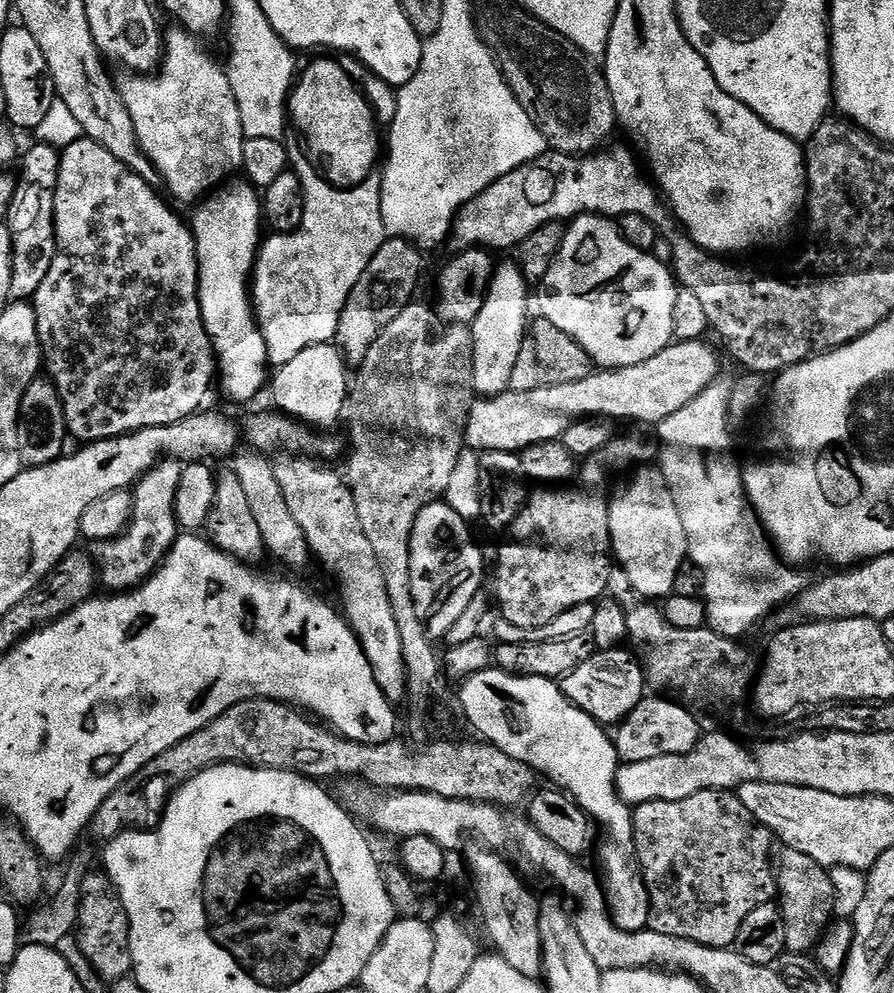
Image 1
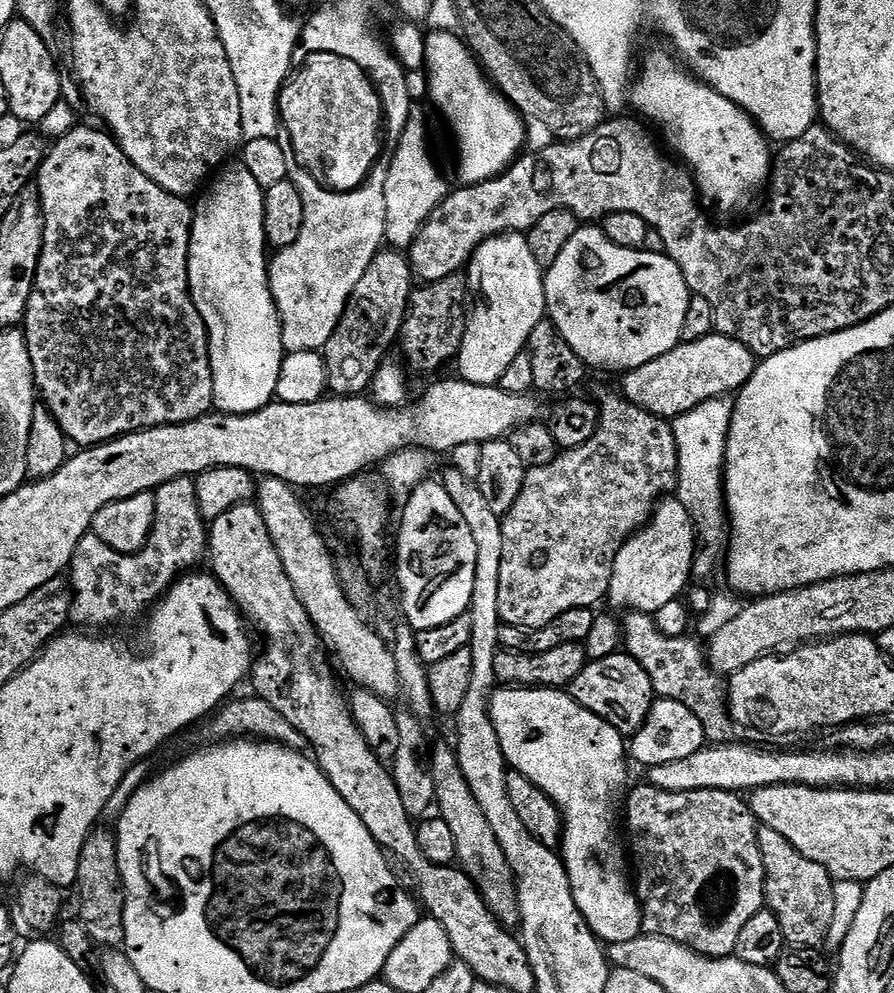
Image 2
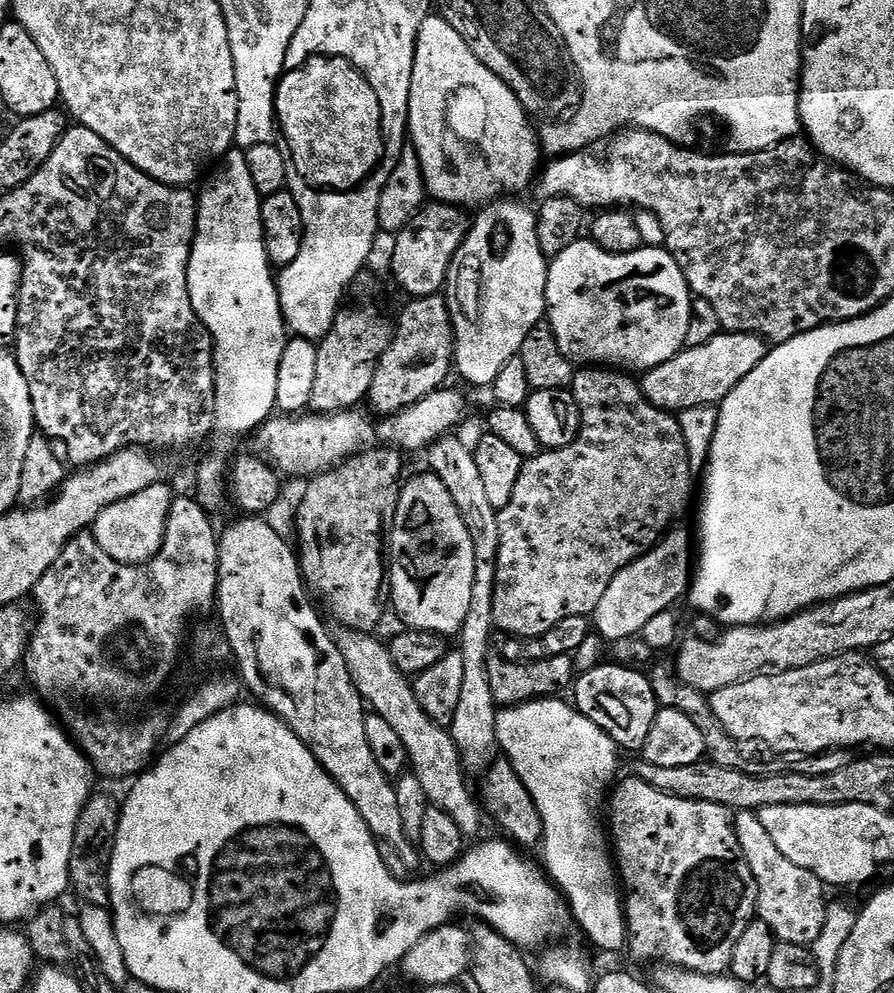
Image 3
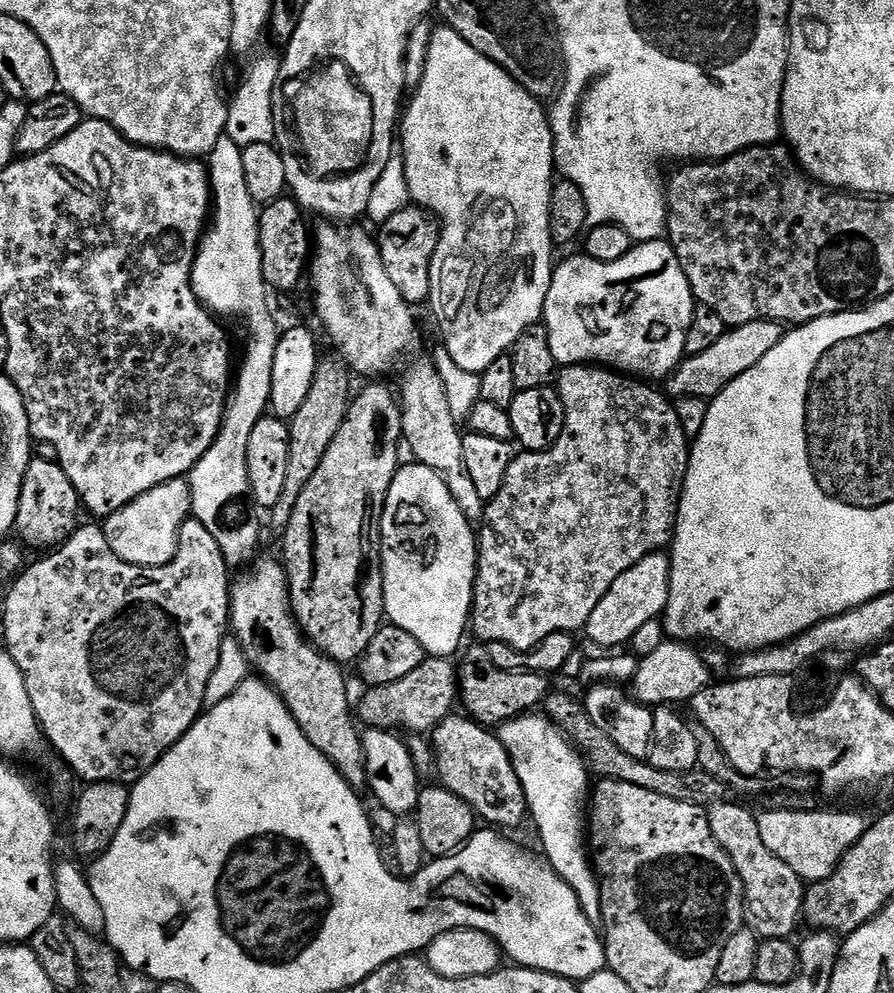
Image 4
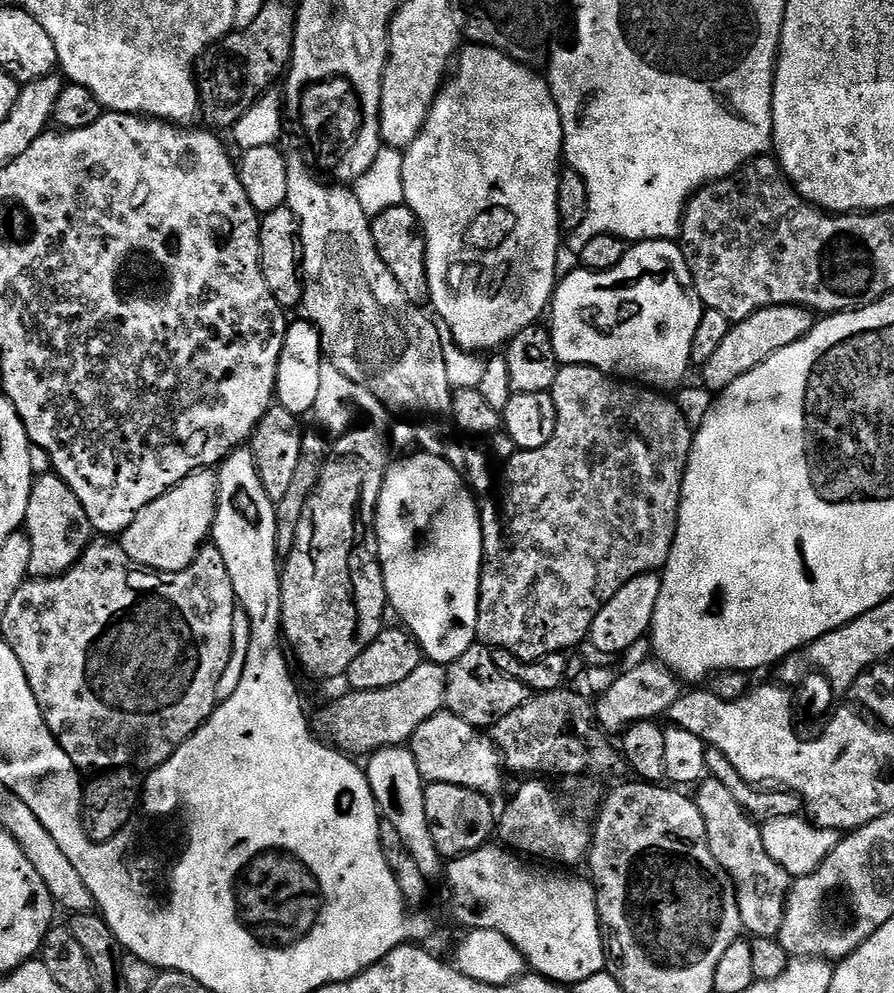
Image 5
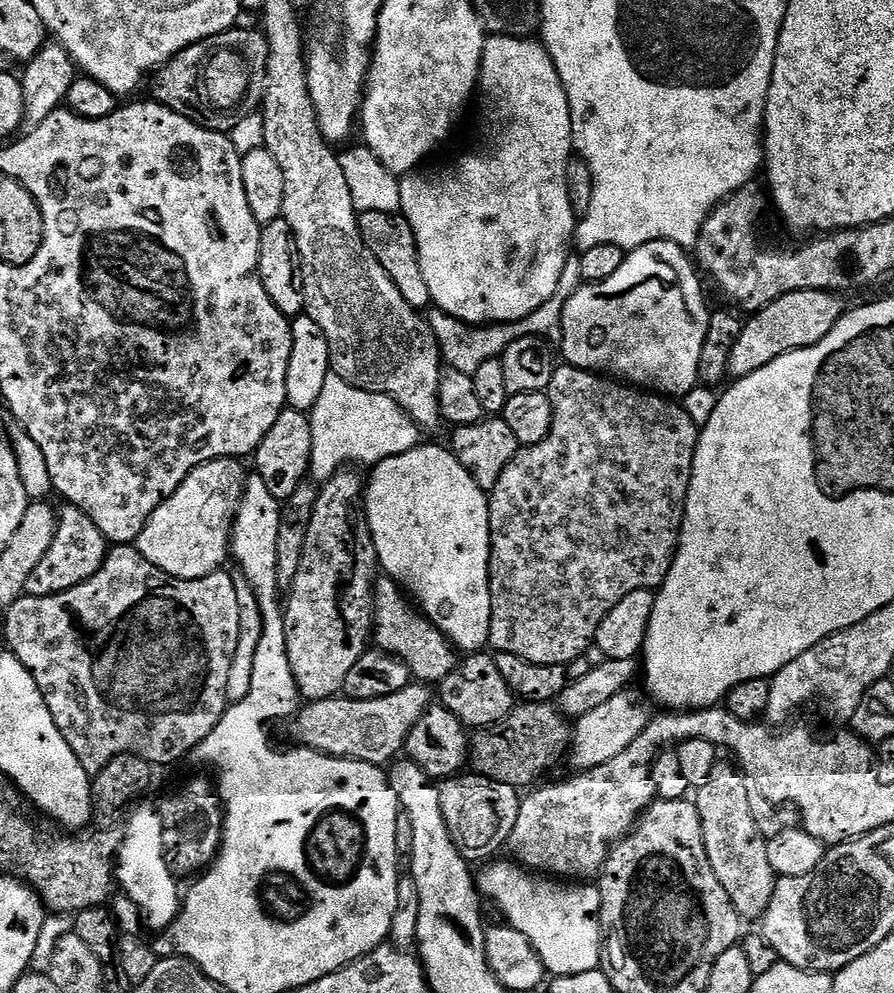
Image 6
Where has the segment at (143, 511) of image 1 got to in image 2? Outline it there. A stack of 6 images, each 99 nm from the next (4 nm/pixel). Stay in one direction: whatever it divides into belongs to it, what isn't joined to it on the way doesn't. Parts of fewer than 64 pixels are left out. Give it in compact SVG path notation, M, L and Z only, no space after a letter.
M183 476L166 482L158 490L158 511L152 533L140 551L131 554L119 552L106 546L106 542L102 542L102 538L98 538L95 534L86 535L78 542L70 565L70 573L72 572L70 585L74 593L72 607L75 615L80 615L88 624L116 624L123 616L132 616L135 612L142 611L144 607L147 609L155 605L181 574L195 569L192 568L195 564L202 562L204 564L208 555L209 529L198 506L195 479Z

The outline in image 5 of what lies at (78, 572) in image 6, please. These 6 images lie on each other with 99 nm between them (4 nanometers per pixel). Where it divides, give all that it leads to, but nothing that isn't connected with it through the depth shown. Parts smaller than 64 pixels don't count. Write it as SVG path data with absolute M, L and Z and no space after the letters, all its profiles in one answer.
M37 475L32 482L30 502L26 506L26 518L22 528L30 542L29 577L33 580L45 580L51 576L61 576L86 550L94 538L94 529L82 502L74 495L74 490L58 475Z

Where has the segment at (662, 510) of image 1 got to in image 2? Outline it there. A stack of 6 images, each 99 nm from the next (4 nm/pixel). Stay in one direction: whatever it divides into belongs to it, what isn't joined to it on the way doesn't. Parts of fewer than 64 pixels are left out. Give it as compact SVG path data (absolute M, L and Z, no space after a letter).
M665 498L656 506L652 519L640 529L636 535L631 536L618 550L618 558L614 562L612 581L608 587L607 603L616 608L624 608L628 612L647 612L654 614L666 606L666 602L674 602L685 595L689 587L688 579L694 576L694 565L698 551L698 537L696 525L692 523L686 506L682 506L679 498Z

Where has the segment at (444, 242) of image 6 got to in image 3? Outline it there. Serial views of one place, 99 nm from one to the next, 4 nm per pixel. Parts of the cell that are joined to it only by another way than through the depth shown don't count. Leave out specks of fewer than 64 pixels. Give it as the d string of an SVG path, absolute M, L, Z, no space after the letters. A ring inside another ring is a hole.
M440 14L428 15L422 22L422 26L418 30L418 38L416 39L413 80L410 82L407 131L407 135L410 137L410 144L415 148L417 158L420 160L420 170L424 178L425 189L427 189L431 195L433 192L433 194L436 195L433 197L435 197L437 201L457 206L469 206L468 204L480 204L483 200L496 200L499 196L506 195L507 192L520 192L527 184L529 187L529 185L533 183L534 177L537 175L538 165L541 163L540 156L542 157L542 148L538 143L538 132L532 129L531 123L533 124L533 121L518 102L518 98L506 86L506 82L502 82L502 78L498 78L493 74L493 72L472 53L468 43L460 37L458 30L454 30L454 26L450 21L444 19L443 15ZM500 200L497 204L492 204L489 208L484 208L477 214L476 220L471 221L468 235L464 237L459 250L456 251L456 257L452 259L452 267L450 272L450 288L452 284L452 296L447 297L448 313L452 319L452 334L454 337L454 368L464 380L469 380L472 384L484 384L490 386L494 382L494 378L498 378L498 370L502 370L502 366L506 366L506 362L517 359L522 342L526 338L526 334L530 334L532 328L537 327L545 319L546 305L544 303L544 291L546 290L546 282L548 281L549 261L542 254L542 250L538 246L536 234L536 212L533 209L523 208L520 204L515 204L512 200Z

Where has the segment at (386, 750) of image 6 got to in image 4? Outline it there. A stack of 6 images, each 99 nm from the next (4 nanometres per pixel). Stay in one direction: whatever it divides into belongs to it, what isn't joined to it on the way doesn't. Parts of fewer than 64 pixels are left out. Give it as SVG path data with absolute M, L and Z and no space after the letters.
M428 656L418 670L406 674L406 678L398 678L393 684L378 684L367 689L368 693L358 700L358 716L365 720L368 728L386 728L401 730L405 728L408 734L428 734L439 726L446 717L453 715L458 704L458 668L451 659L442 656Z

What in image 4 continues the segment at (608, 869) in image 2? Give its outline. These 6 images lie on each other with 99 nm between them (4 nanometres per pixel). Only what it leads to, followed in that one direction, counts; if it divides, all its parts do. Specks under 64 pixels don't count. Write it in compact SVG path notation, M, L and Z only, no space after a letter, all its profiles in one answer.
M525 714L515 720L499 725L498 735L502 746L510 754L518 782L526 794L530 820L536 823L540 831L540 844L543 855L552 869L578 894L578 902L584 913L594 922L600 920L600 882L596 875L590 848L586 843L586 809L590 804L590 769L575 744L565 736L557 724L552 723L544 714Z

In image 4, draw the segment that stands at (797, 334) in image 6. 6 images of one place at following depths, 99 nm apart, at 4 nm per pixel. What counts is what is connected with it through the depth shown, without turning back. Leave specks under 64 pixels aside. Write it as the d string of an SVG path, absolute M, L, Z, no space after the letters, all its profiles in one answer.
M759 320L725 331L724 336L718 338L718 342L714 342L714 346L710 346L710 350L704 350L702 354L681 360L679 366L672 371L671 376L667 377L667 395L672 398L697 396L698 399L704 400L703 402L711 401L712 397L717 396L723 388L730 386L730 382L734 382L734 378L738 378L742 374L746 374L746 370L758 366L758 362L762 362L762 358L766 358L766 354L770 354L770 350L774 350L774 346L778 346L785 331L785 325L775 320Z

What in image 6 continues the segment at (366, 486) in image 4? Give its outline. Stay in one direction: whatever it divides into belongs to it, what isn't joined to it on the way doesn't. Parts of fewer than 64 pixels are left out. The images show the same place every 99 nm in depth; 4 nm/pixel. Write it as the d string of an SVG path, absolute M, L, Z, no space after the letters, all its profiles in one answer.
M341 470L336 472L329 480L323 481L322 487L317 491L316 494L316 505L314 506L314 514L310 518L310 530L306 530L306 542L302 546L302 560L298 562L298 574L294 574L294 582L287 589L286 592L286 603L283 605L284 610L284 625L286 626L286 654L290 658L290 674L294 674L294 682L296 683L296 688L300 691L301 697L305 701L311 702L314 700L328 700L330 697L337 695L343 689L344 683L346 682L346 674L350 674L351 668L354 667L354 662L358 662L358 658L362 658L362 654L369 647L370 644L370 633L374 628L374 575L372 576L372 571L377 571L378 561L376 559L376 547L372 541L372 532L368 528L368 517L364 511L364 497L366 495L365 485L362 483L362 476L360 476L356 470Z

